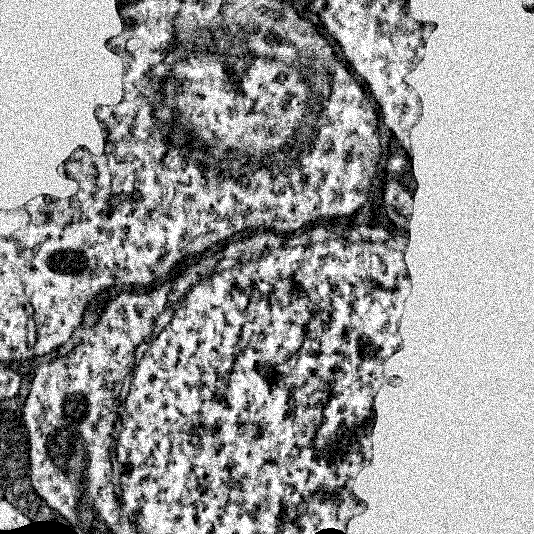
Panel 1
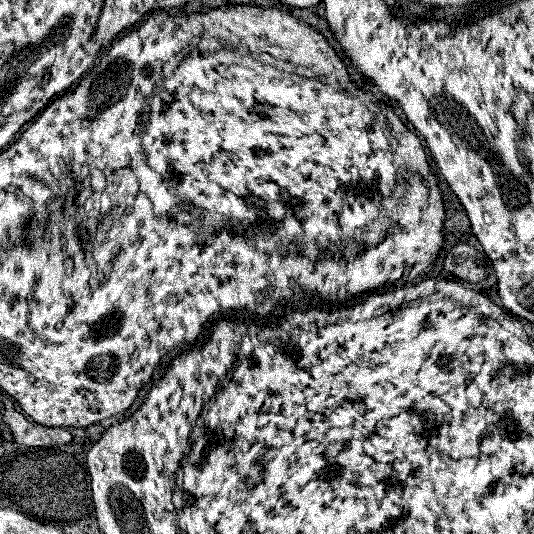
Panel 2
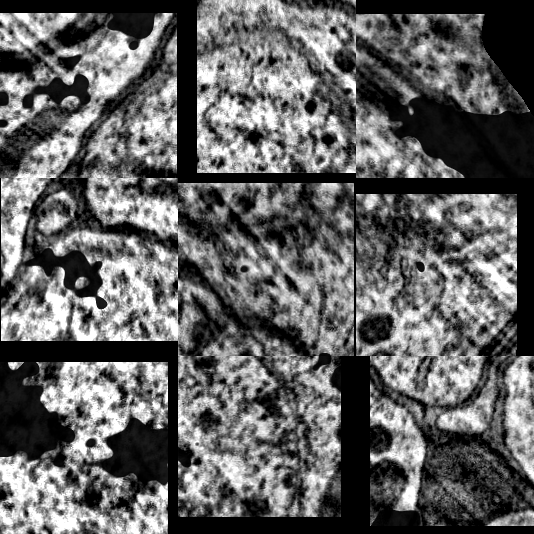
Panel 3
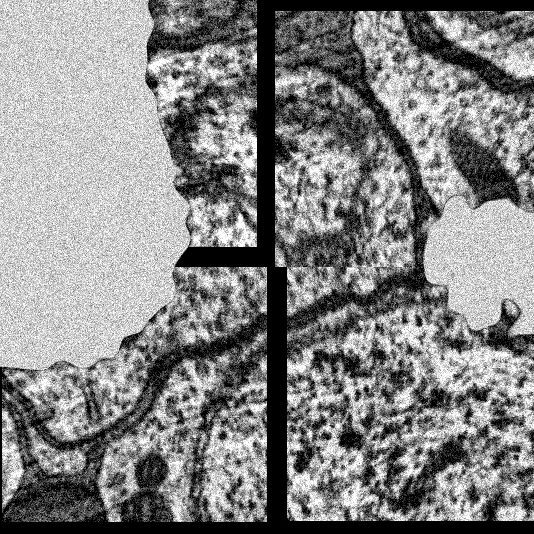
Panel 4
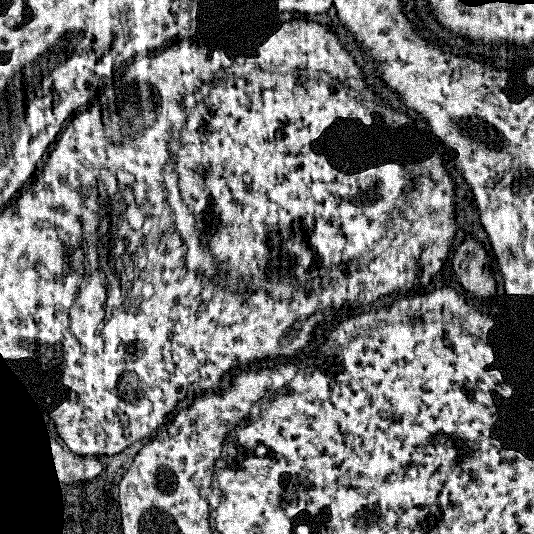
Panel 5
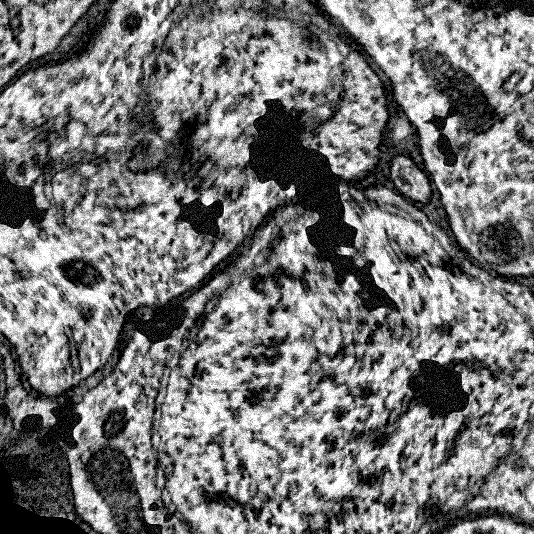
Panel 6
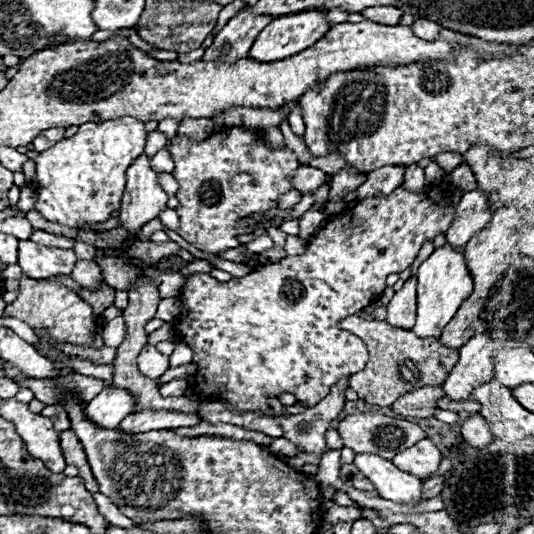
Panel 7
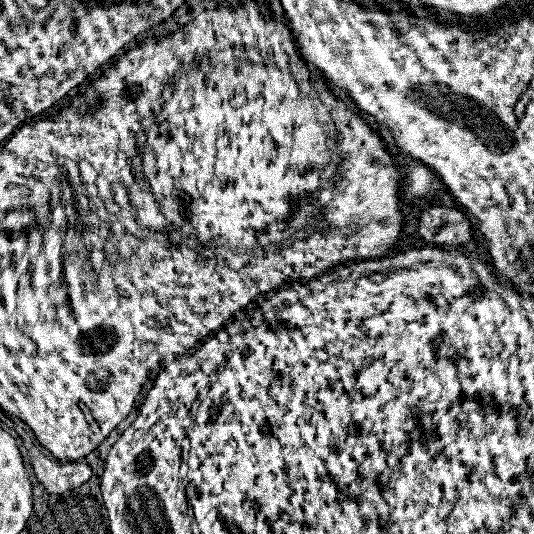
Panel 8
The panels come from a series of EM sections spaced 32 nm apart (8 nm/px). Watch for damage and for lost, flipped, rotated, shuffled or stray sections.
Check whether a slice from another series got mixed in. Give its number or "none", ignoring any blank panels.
7

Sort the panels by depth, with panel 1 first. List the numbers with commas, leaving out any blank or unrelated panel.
1, 4, 6, 8, 3, 2, 5

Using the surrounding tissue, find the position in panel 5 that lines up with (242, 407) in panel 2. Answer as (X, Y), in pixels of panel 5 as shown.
(274, 428)

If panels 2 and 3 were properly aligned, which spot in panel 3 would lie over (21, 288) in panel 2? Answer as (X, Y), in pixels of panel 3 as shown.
(449, 270)

